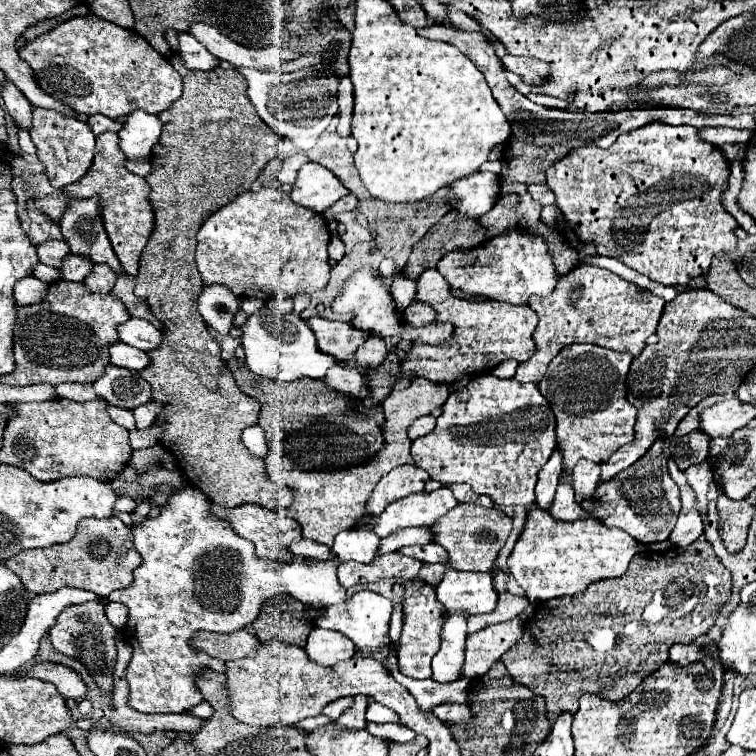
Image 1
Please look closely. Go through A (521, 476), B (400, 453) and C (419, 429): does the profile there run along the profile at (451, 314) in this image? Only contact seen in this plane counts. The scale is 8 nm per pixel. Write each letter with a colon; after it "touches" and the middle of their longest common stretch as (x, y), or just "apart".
A: touches (481, 372)
B: touches (440, 381)
C: apart

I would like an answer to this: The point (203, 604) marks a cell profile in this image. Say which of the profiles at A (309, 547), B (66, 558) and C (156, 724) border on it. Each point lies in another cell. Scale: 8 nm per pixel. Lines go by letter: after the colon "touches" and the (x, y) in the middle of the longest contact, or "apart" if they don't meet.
A: touches (319, 559)
B: touches (136, 550)
C: touches (129, 688)

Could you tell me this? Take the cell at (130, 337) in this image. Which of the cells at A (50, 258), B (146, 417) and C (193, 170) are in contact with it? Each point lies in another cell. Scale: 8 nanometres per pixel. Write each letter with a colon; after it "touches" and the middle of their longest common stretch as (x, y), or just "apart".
A: apart
B: apart
C: touches (161, 342)

